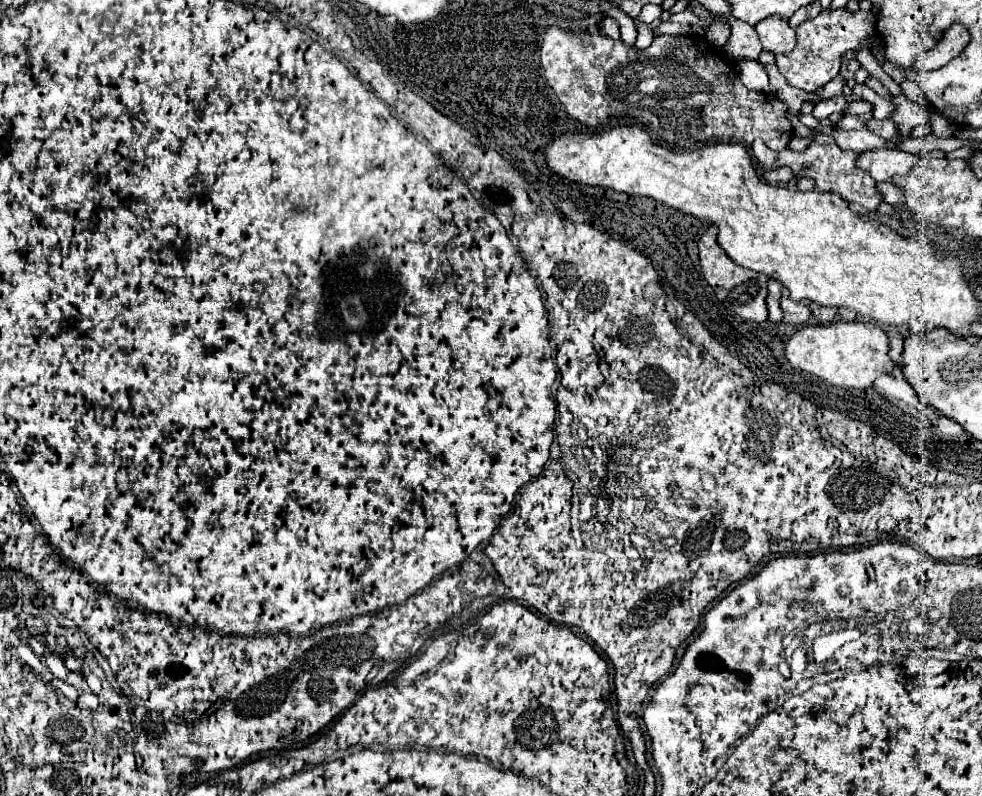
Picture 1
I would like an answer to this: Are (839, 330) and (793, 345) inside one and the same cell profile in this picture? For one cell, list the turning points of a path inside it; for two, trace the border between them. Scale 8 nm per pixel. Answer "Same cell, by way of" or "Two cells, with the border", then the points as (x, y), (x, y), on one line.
Same cell, by way of (839, 346)

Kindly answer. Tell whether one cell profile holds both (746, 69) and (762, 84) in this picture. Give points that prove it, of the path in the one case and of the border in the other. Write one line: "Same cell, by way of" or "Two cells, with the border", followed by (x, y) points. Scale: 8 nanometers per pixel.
Same cell, by way of (753, 78)

